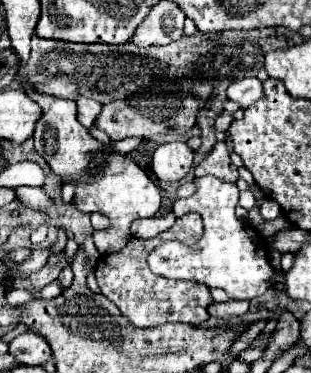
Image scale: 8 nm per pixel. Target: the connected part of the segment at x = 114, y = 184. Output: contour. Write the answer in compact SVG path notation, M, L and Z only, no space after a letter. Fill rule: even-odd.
M26 84L26 94L42 108L42 118L34 130L34 146L36 152L50 164L60 184L68 184L74 180L74 204L80 212L100 212L110 218L112 228L106 232L94 234L94 244L100 254L114 254L122 250L130 238L130 224L136 218L152 218L160 210L160 190L148 178L148 174L124 154L116 154L108 150L108 166L94 176L94 146L88 144L86 138L92 138L90 132L80 126L76 120L76 110L72 110L70 100L58 100L46 94L36 94Z

